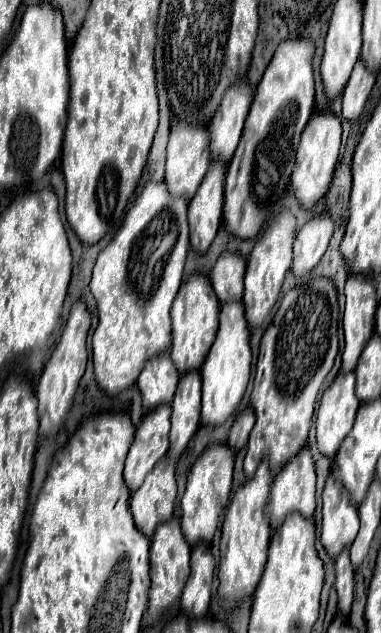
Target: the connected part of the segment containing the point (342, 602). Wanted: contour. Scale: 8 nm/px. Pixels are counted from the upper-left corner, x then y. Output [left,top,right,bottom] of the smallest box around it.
[336,548,354,616]

